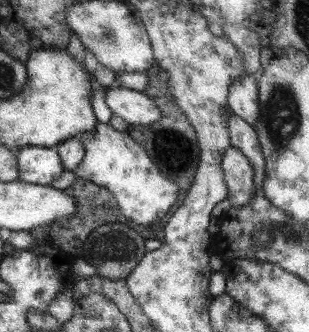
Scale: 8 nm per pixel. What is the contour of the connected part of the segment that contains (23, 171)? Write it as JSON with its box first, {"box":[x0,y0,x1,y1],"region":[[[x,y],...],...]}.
{"box":[16,146,65,186],"region":[[[26,146],[16,154],[18,180],[48,186],[62,176],[65,168],[56,147]]]}

